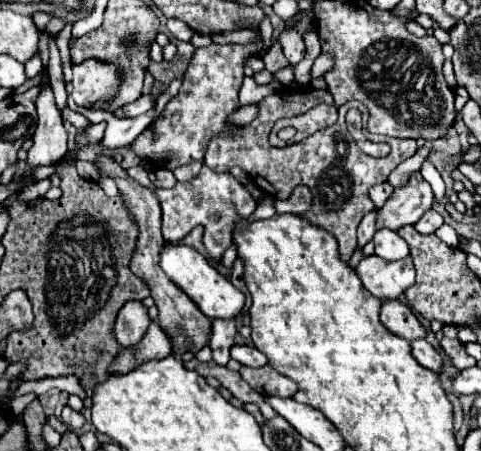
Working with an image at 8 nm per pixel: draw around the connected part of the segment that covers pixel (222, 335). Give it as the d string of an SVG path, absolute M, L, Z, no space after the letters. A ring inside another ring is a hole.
M215 318L213 320L213 328L211 328L211 340L209 340L209 348L213 350L213 360L221 366L225 366L229 362L229 348L233 346L233 338L237 334L235 328L235 318Z

